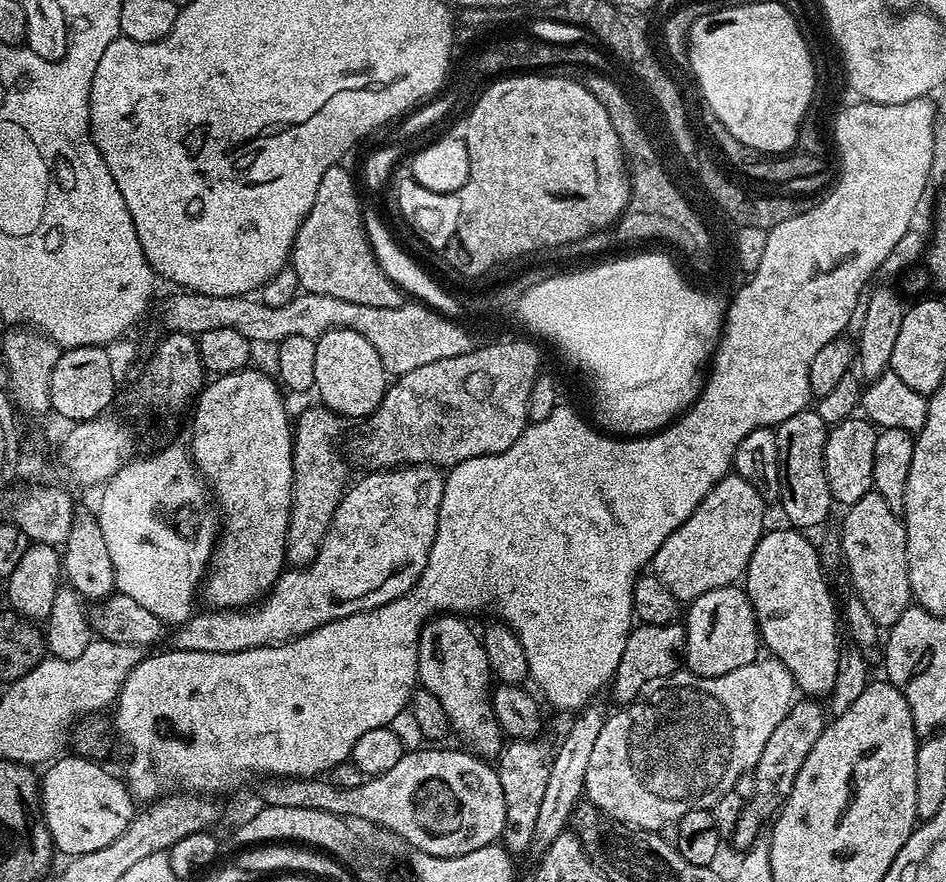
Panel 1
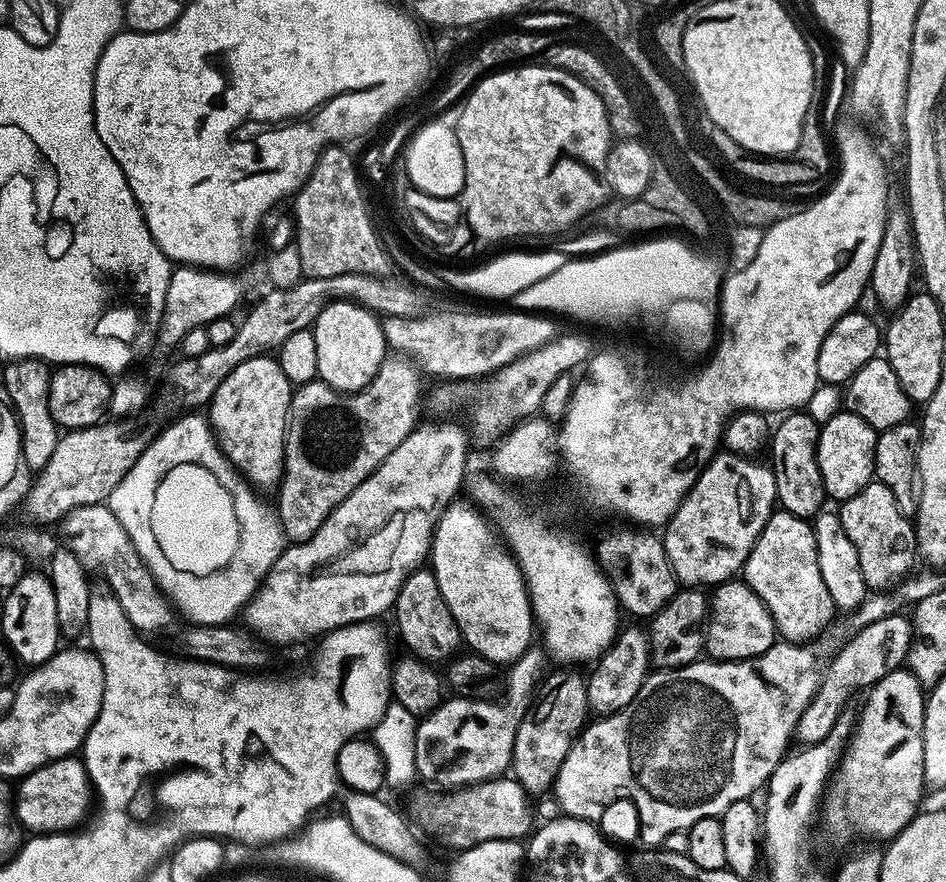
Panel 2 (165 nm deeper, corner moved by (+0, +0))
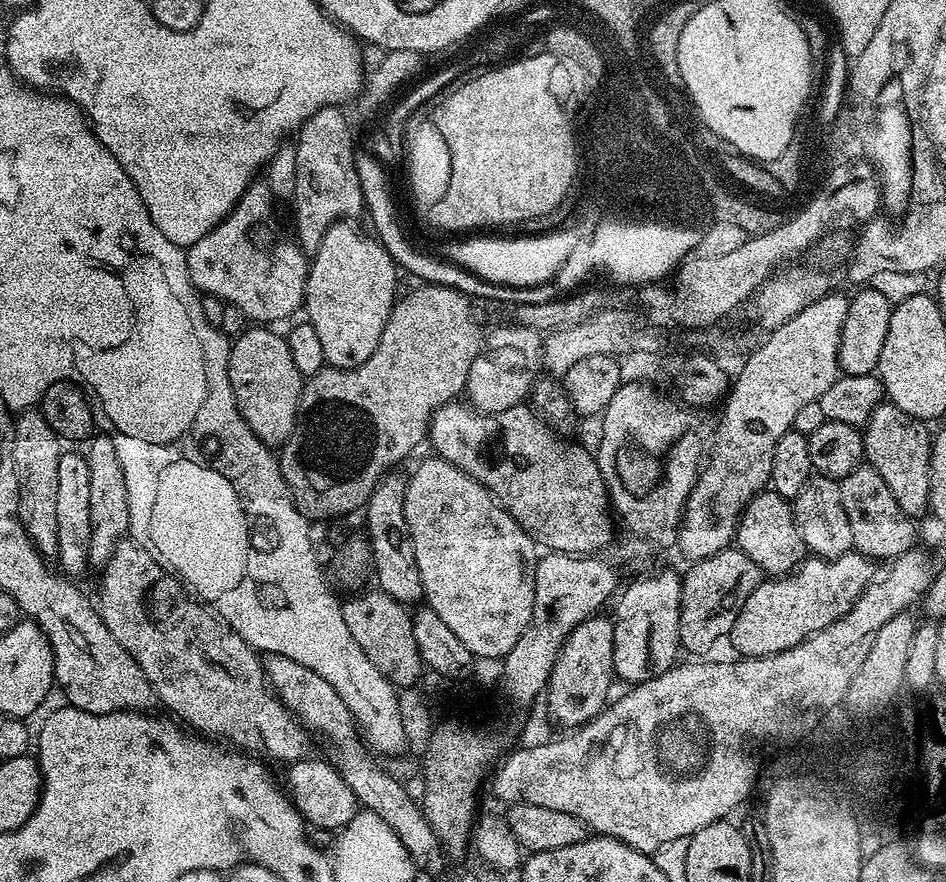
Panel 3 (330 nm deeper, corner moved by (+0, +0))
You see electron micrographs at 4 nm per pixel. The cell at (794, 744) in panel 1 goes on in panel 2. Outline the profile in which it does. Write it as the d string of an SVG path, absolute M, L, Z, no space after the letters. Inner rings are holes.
M897 614L878 622L870 622L855 634L857 636L837 654L836 661L829 668L827 665L818 690L812 693L812 700L796 727L796 736L801 740L801 745L821 742L833 729L834 722L838 721L838 716L851 695L871 689L887 672L894 671L907 661L914 637L914 624L904 614Z

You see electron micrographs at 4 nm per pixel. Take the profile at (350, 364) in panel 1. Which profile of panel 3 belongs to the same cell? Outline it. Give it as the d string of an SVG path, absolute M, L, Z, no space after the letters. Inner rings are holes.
M341 222L332 224L326 230L326 234L322 238L322 242L316 247L314 255L311 257L308 265L308 276L305 278L305 295L303 307L308 310L306 316L307 323L314 326L314 330L318 333L318 338L322 341L322 354L325 361L334 368L356 368L362 362L366 362L366 358L370 358L370 354L374 354L374 350L378 346L378 342L384 333L384 327L388 321L388 315L392 312L392 305L398 299L398 291L396 292L396 274L398 274L398 267L395 261L392 260L391 254L386 251L380 241L375 235L363 232L360 228L355 228L355 223Z

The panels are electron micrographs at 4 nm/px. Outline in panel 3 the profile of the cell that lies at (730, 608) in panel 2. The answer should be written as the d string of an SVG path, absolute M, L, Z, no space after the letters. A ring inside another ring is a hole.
M853 550L835 558L809 555L801 560L793 571L779 578L761 579L754 594L746 598L746 606L742 606L732 627L730 641L732 640L732 648L736 651L733 653L744 658L755 658L773 656L798 646L803 640L813 636L815 632L826 630L826 626L842 619L854 606L854 602L861 596L877 572L877 565L869 557Z

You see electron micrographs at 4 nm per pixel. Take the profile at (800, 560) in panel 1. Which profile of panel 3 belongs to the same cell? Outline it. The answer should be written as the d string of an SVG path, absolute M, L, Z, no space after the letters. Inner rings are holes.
M771 490L759 492L744 507L740 523L736 525L734 544L746 554L746 558L750 558L750 562L760 568L761 573L772 578L779 578L793 571L806 556L802 534L798 534L798 526L794 522L791 503Z

